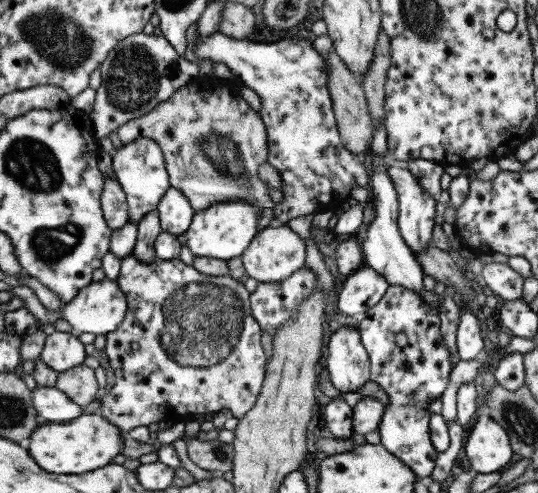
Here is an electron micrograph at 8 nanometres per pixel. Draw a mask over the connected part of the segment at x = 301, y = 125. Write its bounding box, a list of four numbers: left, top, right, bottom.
[190,31,369,225]

